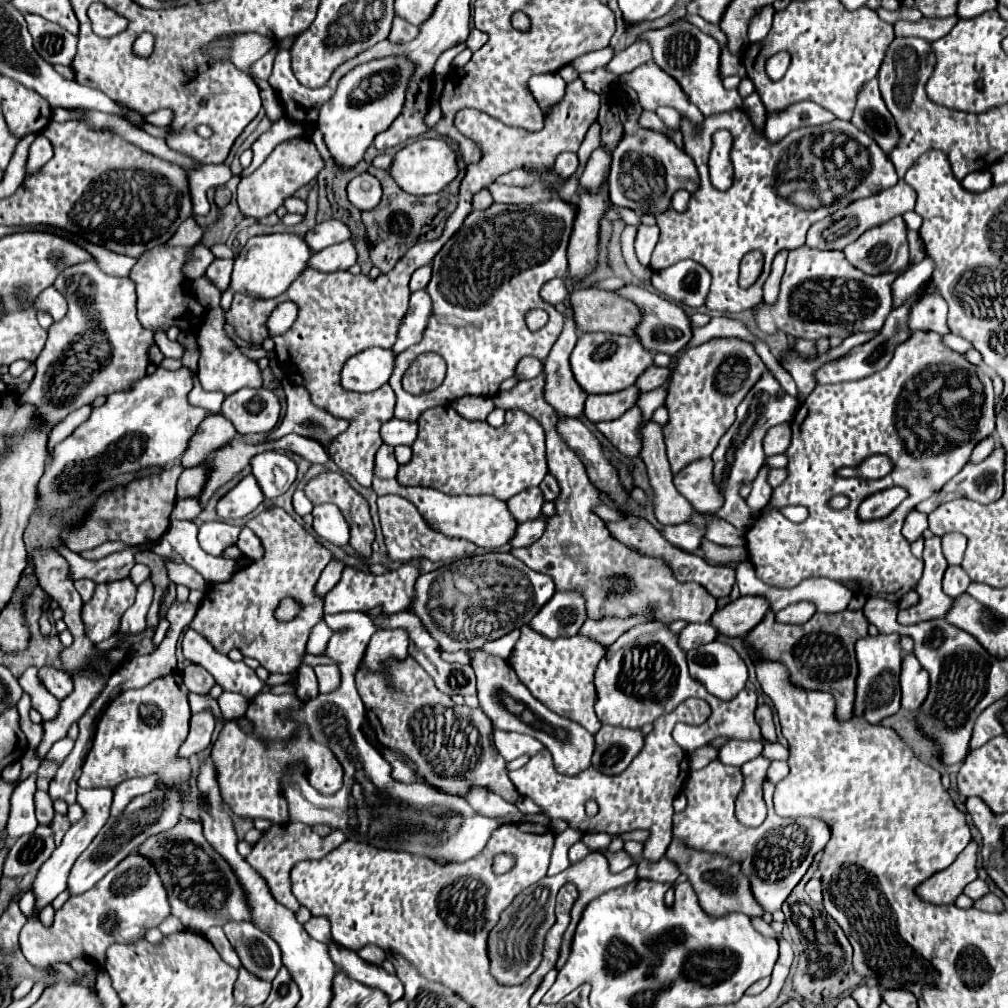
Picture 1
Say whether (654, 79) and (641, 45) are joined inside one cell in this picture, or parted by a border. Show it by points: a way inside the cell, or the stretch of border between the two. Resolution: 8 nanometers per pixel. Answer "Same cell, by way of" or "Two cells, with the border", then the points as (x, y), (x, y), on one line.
Two cells, with the border (620, 77), (627, 72), (632, 72), (637, 66), (653, 59)

